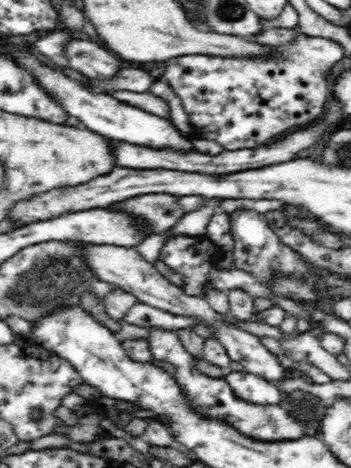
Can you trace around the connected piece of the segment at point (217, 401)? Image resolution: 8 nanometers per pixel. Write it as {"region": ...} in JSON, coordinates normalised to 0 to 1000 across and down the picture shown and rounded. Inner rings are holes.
{"region":[[[447,699],[425,703],[416,722],[425,744],[433,748],[444,769],[496,778],[499,814],[510,818],[510,831],[521,844],[533,846],[541,868],[573,882],[587,893],[613,893],[632,902],[647,902],[655,910],[681,919],[704,934],[749,940],[752,944],[795,944],[795,940],[829,940],[829,936],[863,936],[869,932],[869,910],[829,880],[789,865],[715,865],[670,846],[658,823],[630,808],[595,806],[567,793],[561,767],[519,737],[501,707],[464,705]]]}

